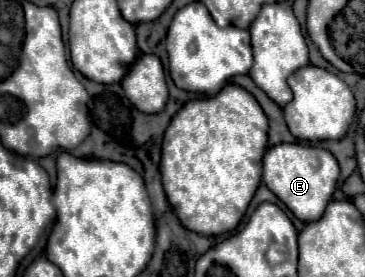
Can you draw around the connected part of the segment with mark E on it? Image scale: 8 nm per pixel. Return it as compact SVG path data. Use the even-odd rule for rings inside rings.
M278 143L270 147L264 155L262 181L264 185L300 219L314 221L322 217L326 203L332 199L336 181L340 175L338 161L334 155L320 147L300 145L300 143Z

